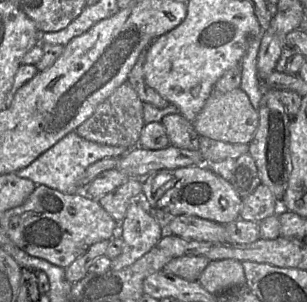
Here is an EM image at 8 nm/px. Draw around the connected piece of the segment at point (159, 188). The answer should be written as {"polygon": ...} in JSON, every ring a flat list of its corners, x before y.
{"polygon":[[204,166,160,170,142,178,142,201,149,209,172,215,193,215,222,225,239,219,243,198,232,184]]}

